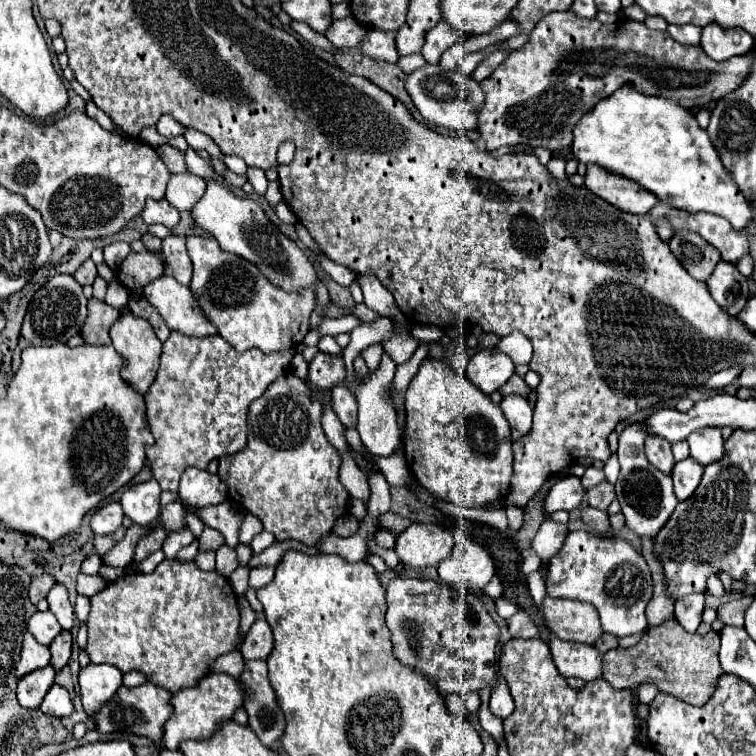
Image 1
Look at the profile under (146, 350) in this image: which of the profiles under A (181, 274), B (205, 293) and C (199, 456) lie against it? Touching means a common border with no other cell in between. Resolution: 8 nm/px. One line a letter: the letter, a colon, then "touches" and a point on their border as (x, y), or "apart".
A: apart
B: apart
C: touches (156, 369)

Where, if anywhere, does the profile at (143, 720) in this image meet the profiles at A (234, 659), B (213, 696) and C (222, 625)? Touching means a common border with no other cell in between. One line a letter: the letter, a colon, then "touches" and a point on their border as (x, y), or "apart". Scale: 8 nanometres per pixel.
A: apart
B: touches (167, 718)
C: touches (159, 686)

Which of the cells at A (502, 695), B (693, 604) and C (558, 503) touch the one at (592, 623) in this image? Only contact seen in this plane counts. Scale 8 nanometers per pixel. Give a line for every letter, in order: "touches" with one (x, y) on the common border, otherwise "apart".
A: apart
B: apart
C: apart

